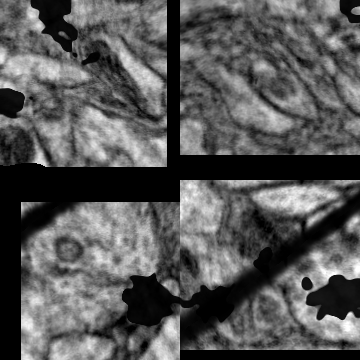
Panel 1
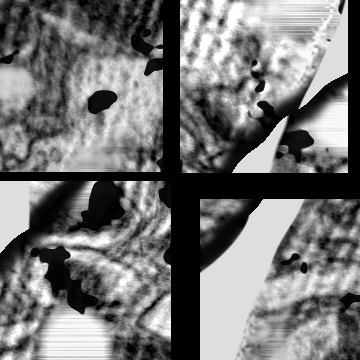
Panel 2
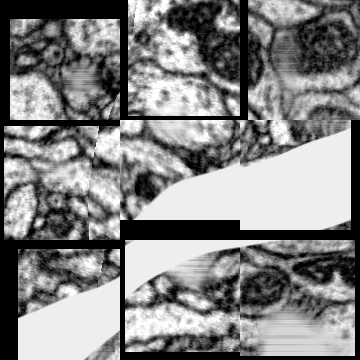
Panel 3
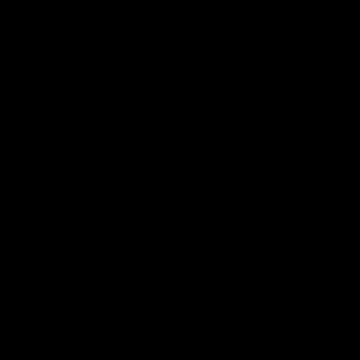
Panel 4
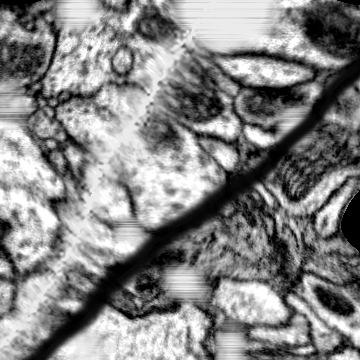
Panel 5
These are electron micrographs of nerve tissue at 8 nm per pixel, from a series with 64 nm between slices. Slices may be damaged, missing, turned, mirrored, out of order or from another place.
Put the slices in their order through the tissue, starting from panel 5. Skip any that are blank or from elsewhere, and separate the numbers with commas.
5, 1, 3, 2

